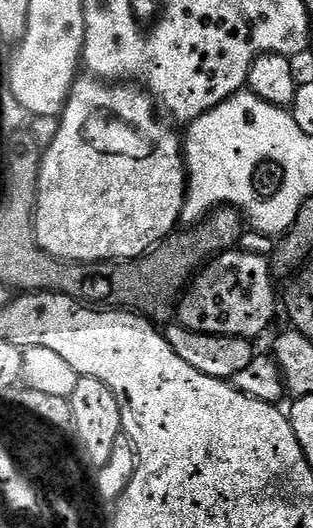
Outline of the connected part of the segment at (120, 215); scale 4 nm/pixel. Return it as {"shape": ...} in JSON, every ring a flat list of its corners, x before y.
{"shape":[[109,84,109,94,115,96,115,92,119,114,123,112,125,120,139,126,137,138,149,148,145,158,137,162,131,162,127,154,109,154,107,158,91,148,75,146,75,120,65,122,64,114,59,115,55,135,41,154,35,239,46,254,65,262,90,264,142,258,164,238,171,237,183,216,187,168,180,135,175,135,166,121,155,119,156,107,142,89,131,84]]}

